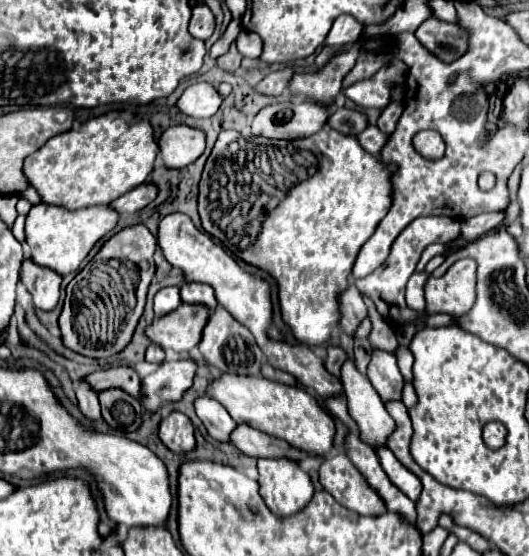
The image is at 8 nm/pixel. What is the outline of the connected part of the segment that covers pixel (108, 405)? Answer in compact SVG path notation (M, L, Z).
M106 389L106 391L102 391L102 393L100 393L102 417L104 417L104 421L106 421L110 427L114 427L114 429L118 427L118 423L112 419L110 409L112 409L112 405L114 405L118 399L128 399L128 401L130 401L130 395L128 395L128 393L124 393L122 389Z

